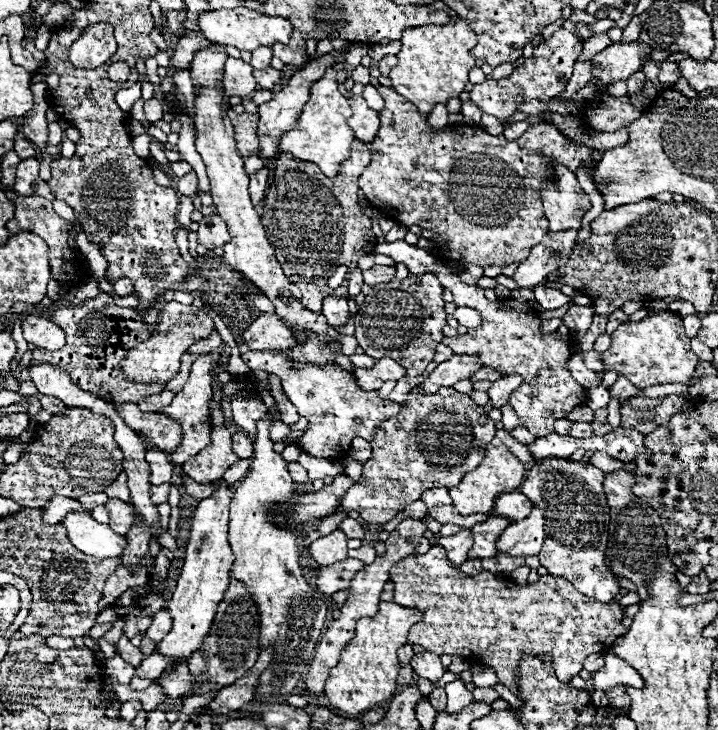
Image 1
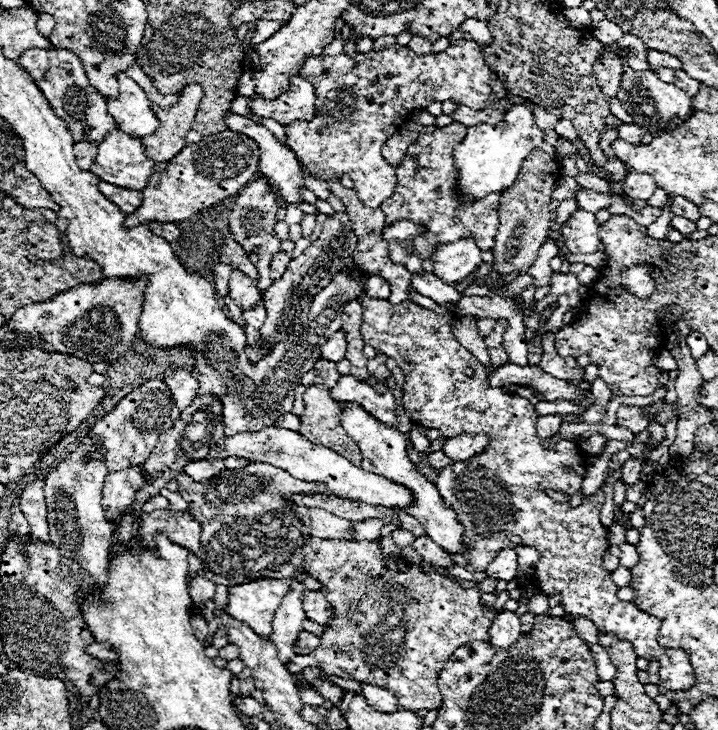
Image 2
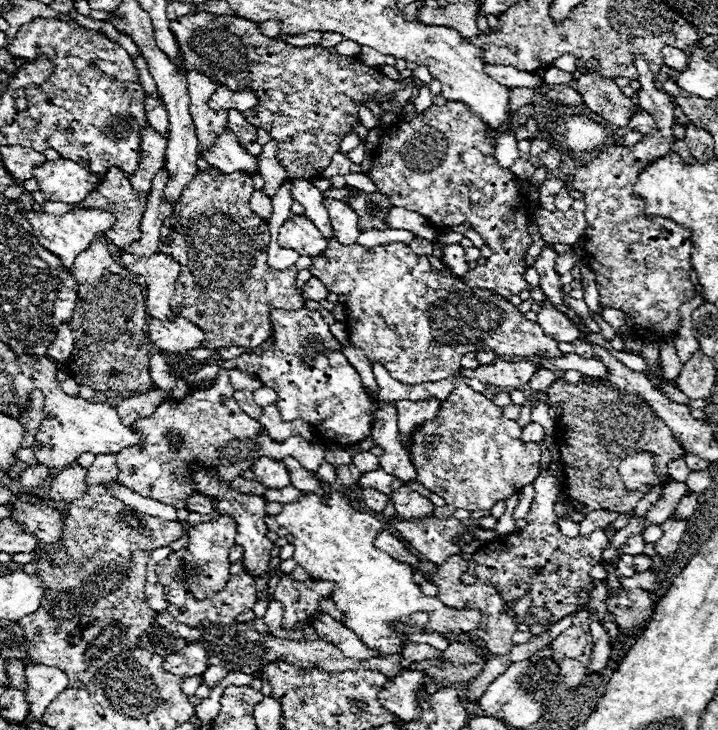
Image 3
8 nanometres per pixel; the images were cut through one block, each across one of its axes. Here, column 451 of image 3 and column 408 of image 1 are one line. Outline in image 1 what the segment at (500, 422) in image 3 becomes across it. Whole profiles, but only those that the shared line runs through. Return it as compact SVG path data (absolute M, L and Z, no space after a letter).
M414 388L406 402L402 404L402 410L392 420L386 420L372 440L372 458L364 462L362 482L356 482L340 502L338 512L358 512L362 520L368 524L386 524L390 522L398 512L402 512L408 504L418 500L422 492L430 488L452 488L460 484L464 474L478 468L478 464L484 458L486 446L496 434L496 422L488 418L482 406L478 406L468 394L460 394L454 388L440 388L436 394L424 396L420 388Z

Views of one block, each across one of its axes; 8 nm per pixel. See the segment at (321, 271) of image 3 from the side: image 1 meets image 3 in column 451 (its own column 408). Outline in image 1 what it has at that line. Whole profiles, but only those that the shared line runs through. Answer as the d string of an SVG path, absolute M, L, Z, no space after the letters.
M410 274L404 280L392 280L390 284L378 284L372 288L372 294L366 296L358 314L354 316L356 340L368 356L376 360L382 356L394 358L402 364L410 378L420 376L432 356L436 346L442 342L442 328L446 326L446 312L442 300L444 286L438 282L436 274Z

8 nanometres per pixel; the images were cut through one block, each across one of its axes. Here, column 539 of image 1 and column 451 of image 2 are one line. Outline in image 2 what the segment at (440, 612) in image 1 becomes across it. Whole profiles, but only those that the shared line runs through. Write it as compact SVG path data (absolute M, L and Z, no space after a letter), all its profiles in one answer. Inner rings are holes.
M310 538L310 540L306 542L306 550L304 550L304 552L306 552L306 560L304 560L306 572L326 584L326 588L322 590L322 594L324 594L326 600L332 604L334 614L336 614L336 620L332 620L330 626L326 626L326 630L324 630L324 634L322 634L322 638L320 638L320 646L316 648L316 652L312 652L312 654L308 654L308 656L302 656L300 668L308 666L308 664L320 664L322 672L326 672L326 674L336 674L336 676L352 678L352 680L358 680L358 682L378 684L380 688L390 688L390 692L394 692L394 694L398 696L398 700L400 700L400 702L398 702L400 710L410 710L410 712L418 712L418 710L422 710L422 708L426 708L426 710L438 710L438 708L442 706L442 696L440 696L440 688L438 688L438 676L440 676L440 672L442 672L444 662L446 662L446 660L454 654L454 650L458 650L462 644L468 644L468 642L472 642L472 640L490 642L488 630L490 630L490 624L492 624L492 620L494 620L496 614L482 608L482 604L480 604L480 592L492 592L494 586L496 586L496 580L484 578L476 588L466 590L466 588L462 588L460 584L456 584L456 582L452 582L450 578L444 578L444 576L440 576L440 574L436 574L436 572L420 572L418 568L408 566L408 562L404 562L402 558L382 558L382 556L380 556L380 550L378 550L378 542L366 542L366 540L364 540L364 542L346 542L346 540L318 540L318 538ZM364 592L366 592L364 600L360 602L358 608L354 608L352 602L354 602L356 598L360 598ZM350 608L354 608L354 614L352 614L352 616L348 614Z

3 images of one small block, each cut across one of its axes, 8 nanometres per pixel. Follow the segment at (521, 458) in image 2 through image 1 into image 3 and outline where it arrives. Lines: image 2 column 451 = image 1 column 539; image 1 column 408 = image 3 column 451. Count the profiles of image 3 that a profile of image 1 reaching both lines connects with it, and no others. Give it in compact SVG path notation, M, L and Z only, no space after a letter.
M446 244L444 246L444 254L440 258L444 262L446 268L450 268L456 276L466 276L470 266L468 260L464 256L464 248L460 244Z

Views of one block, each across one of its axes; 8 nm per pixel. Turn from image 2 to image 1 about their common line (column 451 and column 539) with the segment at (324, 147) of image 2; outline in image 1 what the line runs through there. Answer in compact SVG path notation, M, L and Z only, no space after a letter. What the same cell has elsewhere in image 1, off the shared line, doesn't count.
M560 28L554 32L546 42L538 44L534 48L534 54L524 60L508 78L502 80L484 80L482 84L476 84L470 92L470 102L476 104L484 114L490 114L498 118L502 124L508 124L512 114L522 102L530 100L552 100L556 98L568 84L568 78L572 74L572 66L582 52L582 42L568 30Z

